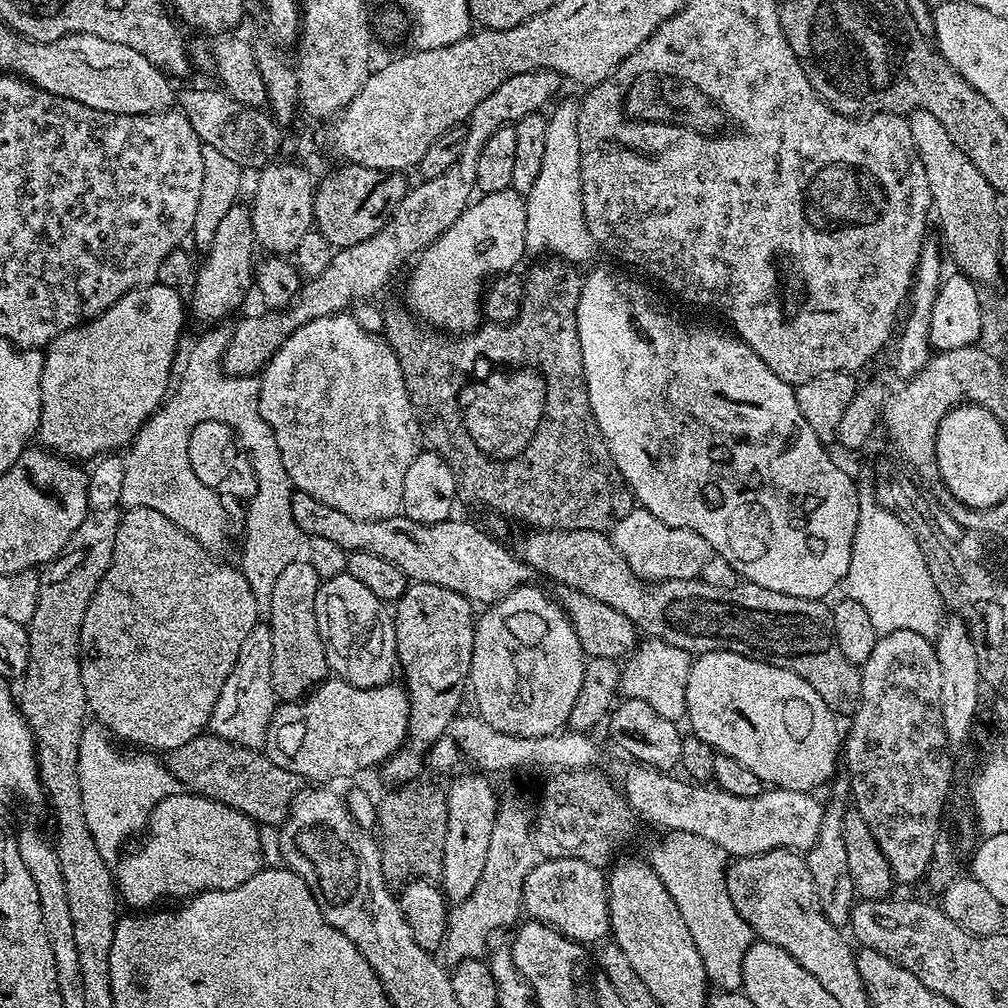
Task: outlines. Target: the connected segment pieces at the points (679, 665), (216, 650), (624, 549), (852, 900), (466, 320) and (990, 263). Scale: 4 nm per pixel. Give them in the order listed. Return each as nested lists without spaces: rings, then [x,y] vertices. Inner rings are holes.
[[[644,638],[637,643],[636,651],[631,653],[623,661],[620,669],[620,687],[619,691],[623,693],[627,699],[641,700],[650,706],[654,706],[654,710],[658,710],[658,714],[662,714],[662,718],[683,721],[688,715],[686,710],[686,684],[690,678],[690,670],[692,669],[693,657],[686,650],[682,650],[678,646],[670,646],[670,642],[665,640],[657,640],[655,638]]]
[[[129,508],[120,517],[118,538],[114,538],[114,558],[94,594],[90,598],[90,606],[86,606],[86,618],[82,618],[82,634],[80,635],[80,669],[82,670],[82,690],[86,690],[88,711],[99,727],[107,730],[117,741],[129,740],[132,744],[141,744],[141,749],[154,750],[160,748],[161,753],[171,748],[183,746],[190,738],[201,735],[208,728],[214,710],[214,702],[218,702],[218,694],[222,694],[222,686],[234,670],[234,662],[238,662],[238,650],[242,650],[242,642],[254,630],[262,616],[262,606],[256,601],[254,590],[250,590],[250,582],[246,582],[243,572],[235,563],[223,564],[215,560],[207,552],[205,545],[184,528],[174,526],[166,514],[158,514],[158,510],[149,508]]]
[[[633,506],[630,514],[610,529],[612,544],[620,551],[622,558],[634,570],[634,574],[642,580],[659,582],[662,580],[695,580],[700,575],[702,566],[706,566],[708,557],[713,555],[712,547],[702,538],[702,534],[694,534],[689,528],[666,526],[650,510]]]
[[[840,772],[830,784],[830,796],[825,801],[824,821],[816,845],[806,853],[810,878],[814,878],[814,890],[818,894],[818,906],[831,924],[844,926],[851,921],[852,909],[858,900],[858,893],[852,875],[850,862],[846,862],[846,842],[842,838],[844,813],[849,809],[851,799],[851,780],[847,773]]]
[[[510,187],[501,192],[490,192],[473,199],[472,203],[468,205],[468,209],[458,218],[458,222],[454,222],[454,226],[450,226],[450,230],[442,233],[432,245],[415,257],[414,263],[411,265],[411,267],[413,266],[412,277],[408,280],[407,307],[425,325],[431,326],[441,333],[467,334],[473,331],[482,320],[481,300],[486,288],[486,281],[499,276],[501,272],[510,272],[517,267],[516,263],[526,256],[525,238],[526,200],[521,193],[515,192]]]
[[[915,108],[907,113],[910,134],[914,138],[914,146],[918,150],[918,158],[922,158],[922,170],[926,170],[926,182],[930,182],[932,195],[932,212],[940,219],[940,232],[944,235],[943,247],[947,255],[956,259],[961,273],[975,280],[977,285],[992,286],[1000,276],[1000,221],[1001,213],[996,213],[998,194],[982,178],[978,166],[954,146],[954,138],[950,138],[946,126],[930,114],[930,110]]]

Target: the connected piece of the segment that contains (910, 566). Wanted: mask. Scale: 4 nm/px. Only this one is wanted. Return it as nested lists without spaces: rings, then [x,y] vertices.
[[[861,487],[859,494],[858,530],[854,530],[854,546],[850,566],[844,575],[843,595],[858,602],[870,614],[876,633],[914,630],[914,634],[935,637],[945,619],[946,604],[932,580],[914,534],[910,534],[893,512],[876,501],[871,487]]]

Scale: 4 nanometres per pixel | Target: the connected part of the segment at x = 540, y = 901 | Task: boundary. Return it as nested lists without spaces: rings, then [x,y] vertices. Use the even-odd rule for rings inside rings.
[[[544,858],[536,863],[524,883],[523,911],[585,946],[607,941],[612,931],[605,873],[578,858]]]

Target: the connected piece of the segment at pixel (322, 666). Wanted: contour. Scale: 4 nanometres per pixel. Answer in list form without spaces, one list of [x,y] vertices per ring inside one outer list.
[[[297,558],[294,562],[290,562],[290,566],[286,566],[286,570],[282,570],[282,575],[278,577],[278,582],[274,582],[274,594],[270,594],[270,598],[266,605],[266,623],[270,630],[270,634],[272,635],[272,641],[274,642],[274,658],[270,658],[270,686],[274,686],[274,694],[276,695],[277,701],[295,702],[302,700],[317,684],[321,684],[323,680],[329,679],[330,669],[326,662],[326,650],[322,646],[322,638],[320,637],[320,631],[318,630],[318,618],[314,614],[314,598],[318,594],[321,583],[320,576],[314,574],[314,566],[310,566],[307,559],[304,558]]]

